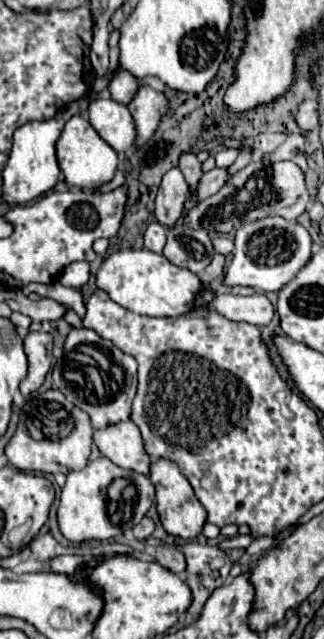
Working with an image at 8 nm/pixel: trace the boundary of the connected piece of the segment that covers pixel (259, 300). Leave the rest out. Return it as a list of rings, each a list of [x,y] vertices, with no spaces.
[[[220,294],[214,296],[212,308],[232,322],[248,322],[254,326],[266,326],[274,314],[274,306],[264,294],[252,294],[252,296]]]

